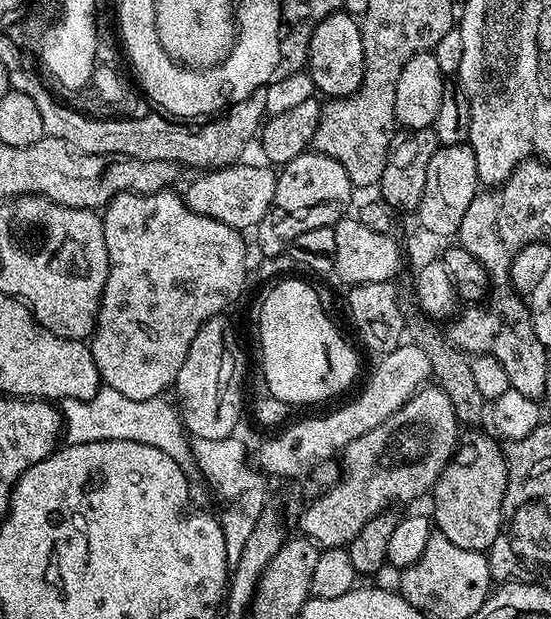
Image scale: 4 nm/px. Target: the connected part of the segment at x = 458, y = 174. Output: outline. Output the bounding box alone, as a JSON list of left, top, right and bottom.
[415,143,478,236]

